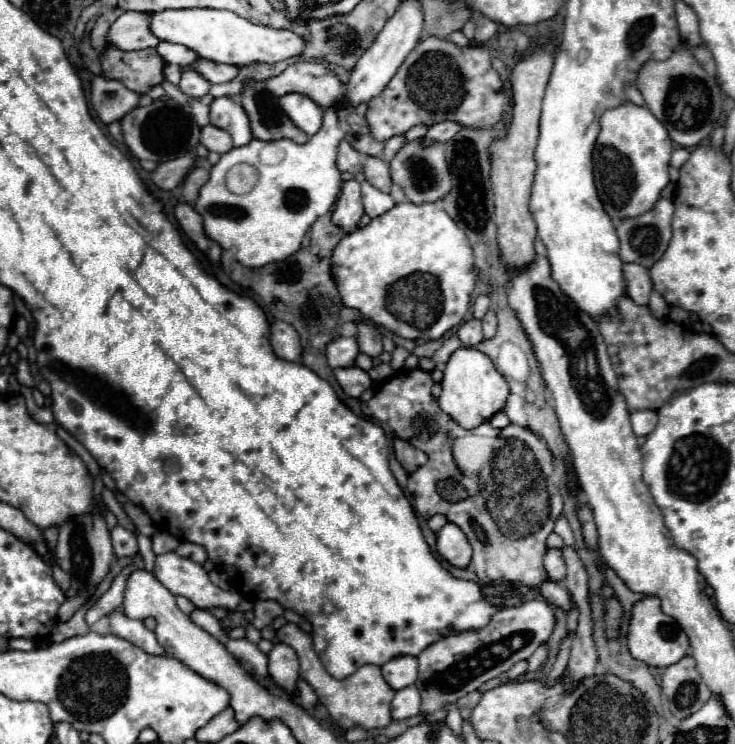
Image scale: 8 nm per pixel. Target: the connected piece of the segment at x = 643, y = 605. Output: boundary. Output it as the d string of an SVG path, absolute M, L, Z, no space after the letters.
M647 596L633 606L627 642L629 642L629 650L631 650L633 658L637 658L653 668L667 668L667 666L679 662L689 650L689 640L685 636L685 632L679 628L679 624L673 618L663 614L661 602L655 596Z

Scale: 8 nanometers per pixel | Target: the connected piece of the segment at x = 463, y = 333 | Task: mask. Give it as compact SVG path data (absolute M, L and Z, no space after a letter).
M469 320L469 322L463 322L459 326L459 340L465 344L465 346L475 346L479 342L483 342L483 332L481 332L481 322L479 320Z

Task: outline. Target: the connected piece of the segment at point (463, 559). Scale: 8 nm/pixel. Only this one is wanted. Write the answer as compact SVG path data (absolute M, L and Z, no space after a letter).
M447 522L437 536L437 552L445 560L449 560L453 566L465 568L471 562L473 548L471 548L467 536L463 534L463 530L459 526L455 526L453 522Z

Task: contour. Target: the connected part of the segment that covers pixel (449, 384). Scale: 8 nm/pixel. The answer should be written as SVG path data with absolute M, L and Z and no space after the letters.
M465 346L457 348L447 360L441 388L443 390L439 396L439 408L465 430L473 430L485 420L489 420L495 412L499 412L505 406L505 400L509 396L509 386L493 366L491 358L479 352L477 348L465 348Z

